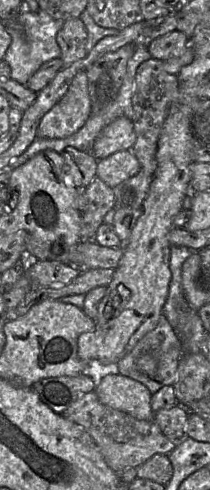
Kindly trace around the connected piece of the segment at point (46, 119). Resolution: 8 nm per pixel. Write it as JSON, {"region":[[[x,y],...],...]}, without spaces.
{"region":[[[85,70],[79,71],[68,91],[42,118],[37,138],[59,139],[77,132],[91,114],[88,78]]]}

